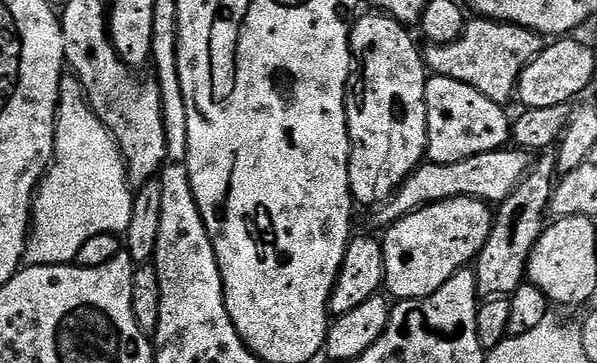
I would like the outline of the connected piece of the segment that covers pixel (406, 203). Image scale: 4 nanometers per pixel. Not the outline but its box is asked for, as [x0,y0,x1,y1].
[378,148,532,228]

